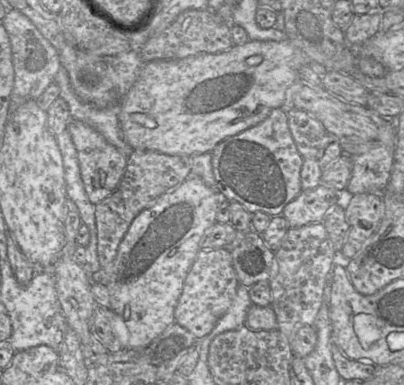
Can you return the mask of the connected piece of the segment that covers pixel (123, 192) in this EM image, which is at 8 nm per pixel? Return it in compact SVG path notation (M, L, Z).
M133 150L127 158L125 172L116 189L95 205L97 254L102 269L115 258L118 247L134 218L190 175L191 156L167 155L150 150Z

